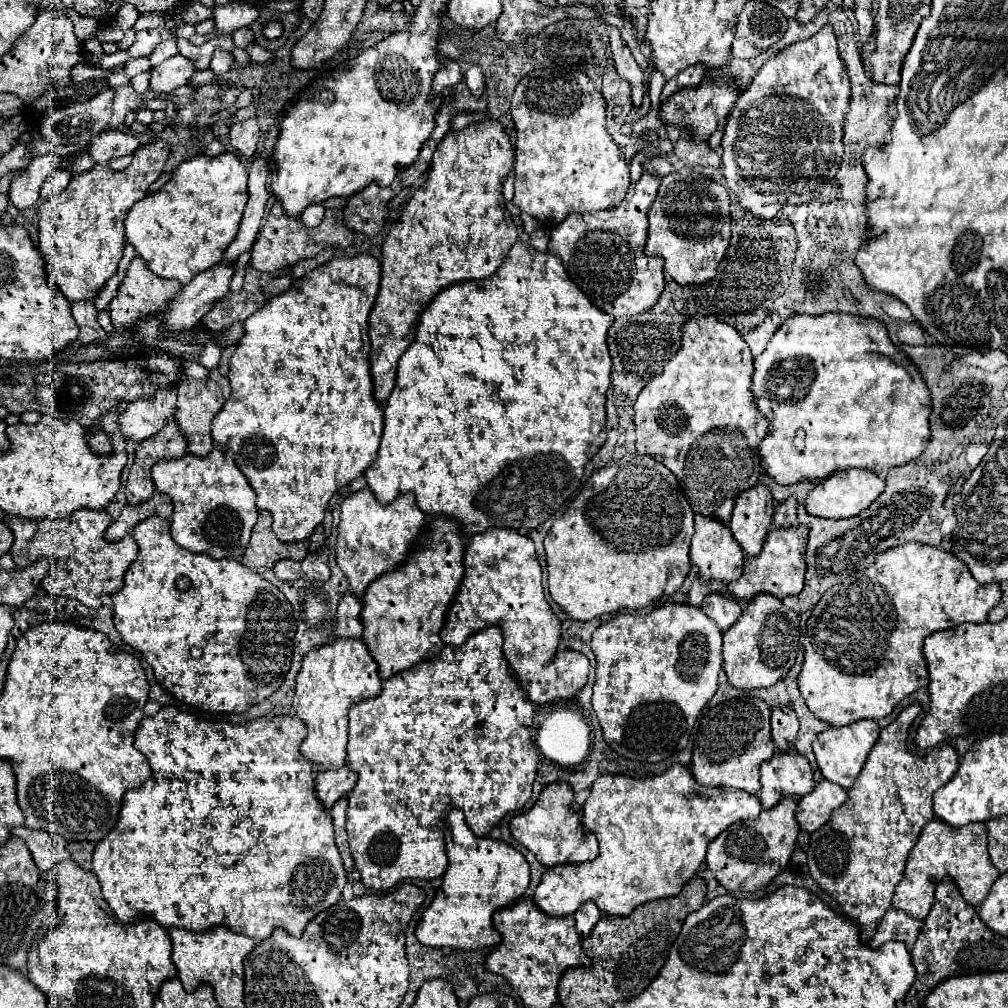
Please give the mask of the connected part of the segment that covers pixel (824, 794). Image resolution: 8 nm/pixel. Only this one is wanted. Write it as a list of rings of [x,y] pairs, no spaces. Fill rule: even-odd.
[[[823,779],[809,795],[799,799],[795,819],[801,831],[813,833],[819,827],[823,827],[829,821],[833,809],[837,809],[845,801],[847,801],[847,791]]]

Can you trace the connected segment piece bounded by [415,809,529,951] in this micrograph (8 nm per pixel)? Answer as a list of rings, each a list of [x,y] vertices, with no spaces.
[[[453,809],[447,815],[445,821],[445,849],[447,849],[447,857],[449,857],[449,867],[443,875],[443,885],[437,891],[433,903],[425,909],[421,921],[417,923],[415,935],[419,939],[421,945],[427,947],[451,947],[451,949],[485,949],[485,947],[493,947],[501,943],[501,935],[497,931],[493,931],[493,923],[491,923],[491,915],[501,909],[501,907],[509,907],[513,905],[519,897],[523,897],[525,889],[529,887],[529,863],[525,861],[525,857],[509,847],[503,841],[495,841],[491,837],[477,837],[473,835],[473,831],[467,827],[465,819],[463,819],[463,811]]]

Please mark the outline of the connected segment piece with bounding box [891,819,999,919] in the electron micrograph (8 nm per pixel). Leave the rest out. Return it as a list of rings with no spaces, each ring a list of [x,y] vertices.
[[[933,819],[931,823],[927,823],[923,827],[915,847],[911,849],[911,853],[907,857],[905,875],[899,881],[899,885],[895,887],[891,907],[901,909],[915,919],[925,919],[925,915],[929,913],[929,909],[933,905],[935,887],[945,875],[949,875],[955,881],[963,899],[971,907],[977,909],[981,905],[981,901],[987,897],[991,885],[999,877],[999,871],[993,867],[989,853],[987,853],[985,825],[973,823],[973,825],[965,825],[961,829],[953,829],[945,823],[941,823],[939,819]]]

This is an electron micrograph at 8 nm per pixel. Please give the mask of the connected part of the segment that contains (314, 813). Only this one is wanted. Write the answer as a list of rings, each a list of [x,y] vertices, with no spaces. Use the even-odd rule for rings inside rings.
[[[161,707],[155,717],[145,717],[135,731],[135,747],[149,759],[153,771],[151,779],[123,795],[117,827],[97,843],[93,853],[93,873],[101,883],[103,899],[109,903],[117,919],[121,923],[131,923],[149,915],[161,927],[179,927],[195,933],[223,925],[259,943],[265,941],[277,927],[289,931],[289,935],[303,935],[305,925],[315,919],[315,915],[335,905],[341,897],[347,877],[335,845],[333,819],[315,797],[315,775],[311,771],[311,763],[299,753],[299,743],[305,739],[305,735],[305,723],[297,717],[259,717],[245,725],[235,725],[229,721],[209,721],[193,713],[183,713],[177,707]]]

